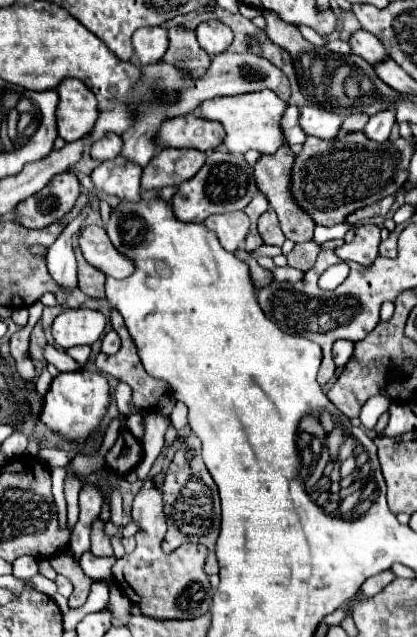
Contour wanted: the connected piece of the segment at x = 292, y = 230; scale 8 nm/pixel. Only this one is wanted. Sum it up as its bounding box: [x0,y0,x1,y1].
[253,147,315,243]

